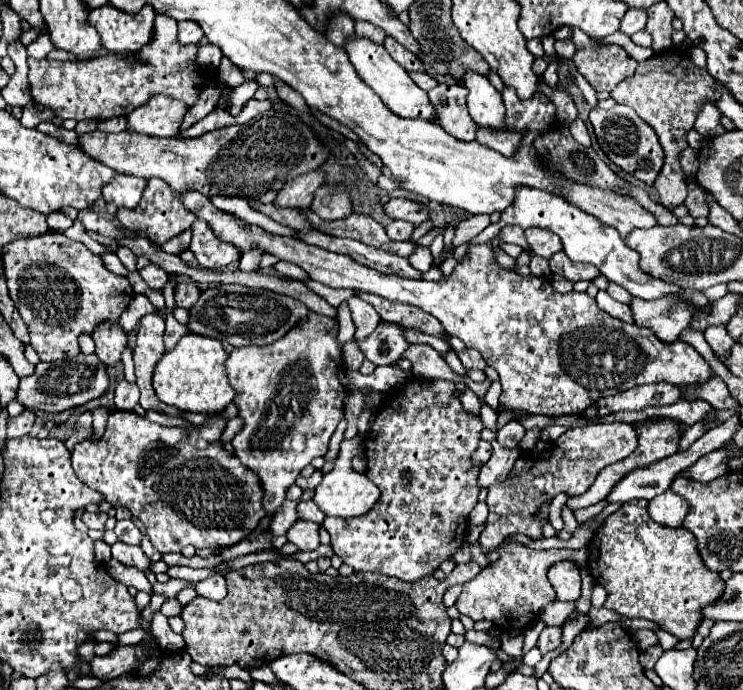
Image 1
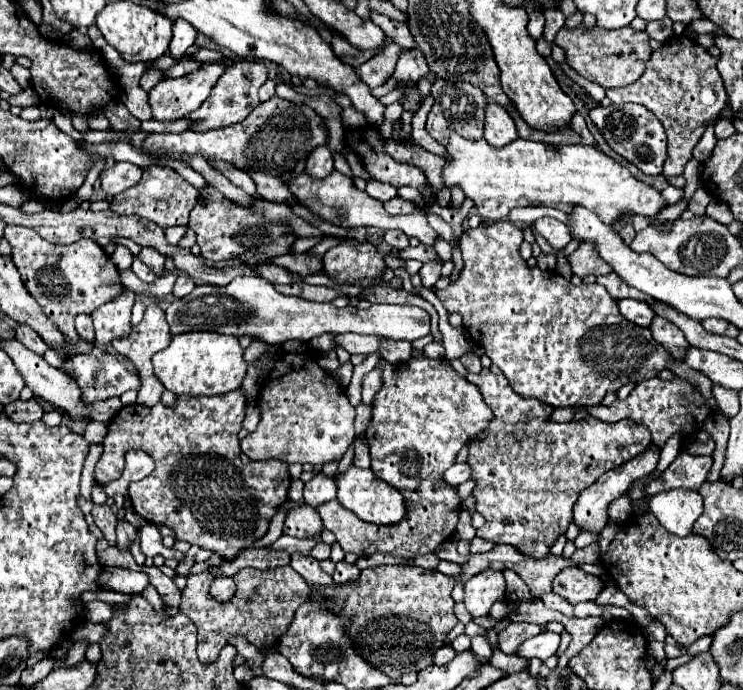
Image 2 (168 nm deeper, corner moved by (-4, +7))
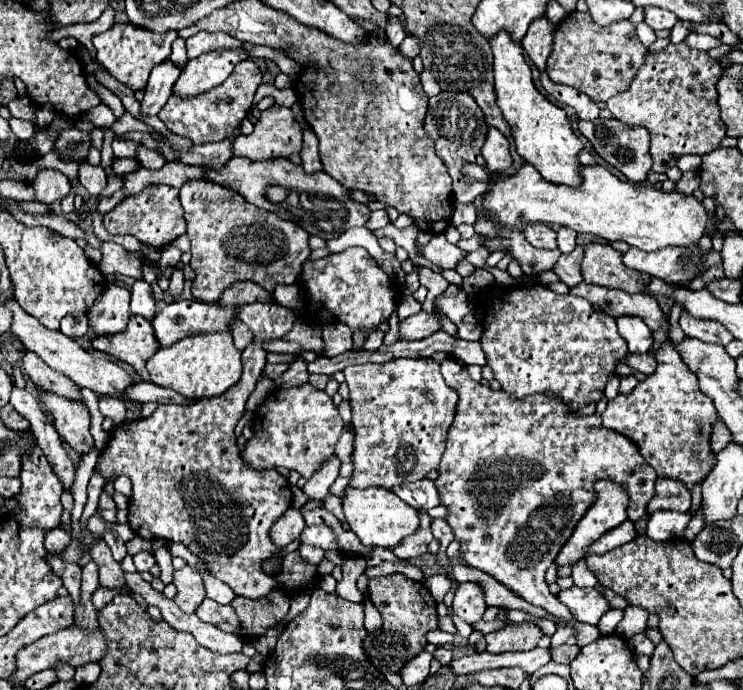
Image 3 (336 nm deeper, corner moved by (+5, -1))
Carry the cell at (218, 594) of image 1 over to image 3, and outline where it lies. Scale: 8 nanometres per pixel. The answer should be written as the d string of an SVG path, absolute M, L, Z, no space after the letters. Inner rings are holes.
M204 599L202 605L196 609L196 615L204 621L204 623L210 623L222 631L228 631L228 633L236 633L240 635L240 619L236 615L236 611L230 607L230 605L220 605L212 599Z

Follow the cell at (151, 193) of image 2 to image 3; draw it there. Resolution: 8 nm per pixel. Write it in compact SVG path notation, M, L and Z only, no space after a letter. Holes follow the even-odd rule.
M150 185L138 195L126 197L114 211L104 215L104 227L110 235L134 235L140 243L162 249L176 237L186 233L186 221L182 205L178 201L178 189L168 185Z

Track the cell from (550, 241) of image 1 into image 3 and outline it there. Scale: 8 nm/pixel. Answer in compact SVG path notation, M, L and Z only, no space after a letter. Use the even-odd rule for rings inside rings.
M534 223L524 229L524 237L538 249L556 249L556 231L544 223Z

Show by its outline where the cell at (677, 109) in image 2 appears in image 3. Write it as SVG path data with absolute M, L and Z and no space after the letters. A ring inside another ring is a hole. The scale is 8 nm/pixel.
M686 43L668 45L660 51L648 51L644 65L638 69L636 79L632 85L624 91L614 95L606 107L614 115L614 119L636 125L640 123L650 131L652 143L650 143L650 155L652 155L652 171L664 173L668 167L674 167L680 155L692 153L692 155L704 155L712 149L720 147L720 141L726 137L726 125L722 125L720 109L718 109L718 91L716 83L722 77L722 65L708 55L708 51L692 49Z

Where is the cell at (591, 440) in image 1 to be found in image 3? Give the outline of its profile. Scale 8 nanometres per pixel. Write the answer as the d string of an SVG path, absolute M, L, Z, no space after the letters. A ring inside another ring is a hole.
M446 357L442 361L442 375L446 385L458 393L458 405L434 485L440 493L440 505L448 509L446 521L452 527L456 541L460 541L462 559L470 567L480 569L506 585L524 601L542 607L562 621L574 623L566 605L548 591L544 575L562 545L570 539L576 523L594 505L594 483L600 479L620 483L630 499L628 519L636 523L654 497L654 481L658 475L646 465L632 441L602 427L600 415L578 417L560 397L546 397L544 393L518 399L502 389L490 389L488 383L472 381L466 365L458 357Z

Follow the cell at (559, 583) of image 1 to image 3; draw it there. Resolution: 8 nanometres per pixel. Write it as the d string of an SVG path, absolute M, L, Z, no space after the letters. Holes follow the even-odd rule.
M572 587L568 591L560 591L558 599L570 609L576 621L598 625L600 617L610 609L606 597L598 589L580 589Z

